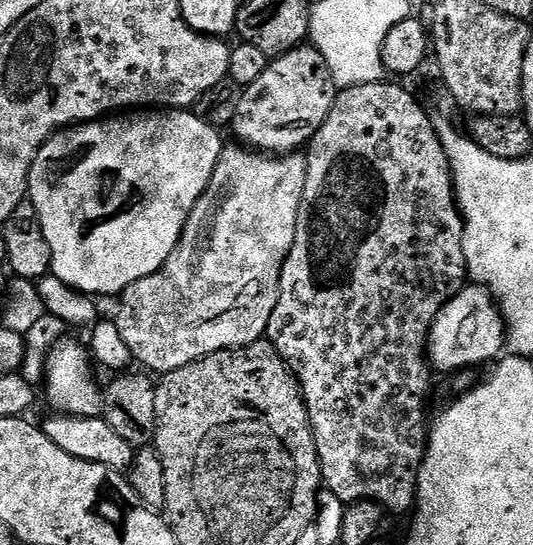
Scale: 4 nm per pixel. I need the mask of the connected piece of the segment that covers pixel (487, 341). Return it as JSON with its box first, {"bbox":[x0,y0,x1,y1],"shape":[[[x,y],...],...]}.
{"bbox":[427,283,506,375],"shape":[[[469,283],[443,306],[429,328],[427,360],[436,372],[438,369],[441,373],[452,375],[473,367],[469,365],[481,365],[484,361],[500,358],[506,345],[505,320],[497,310],[496,301],[490,297],[488,289]]]}

